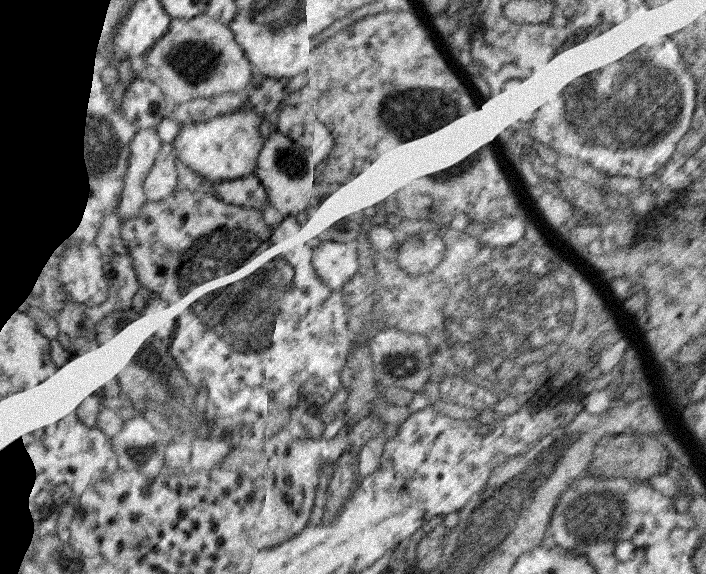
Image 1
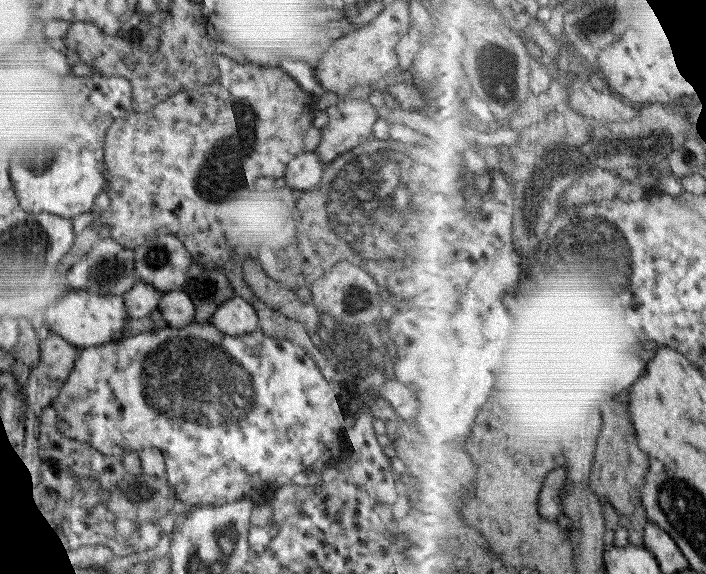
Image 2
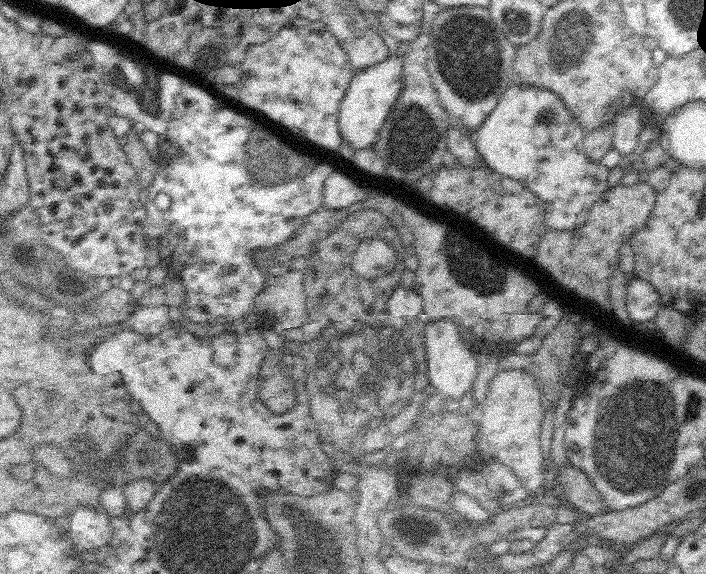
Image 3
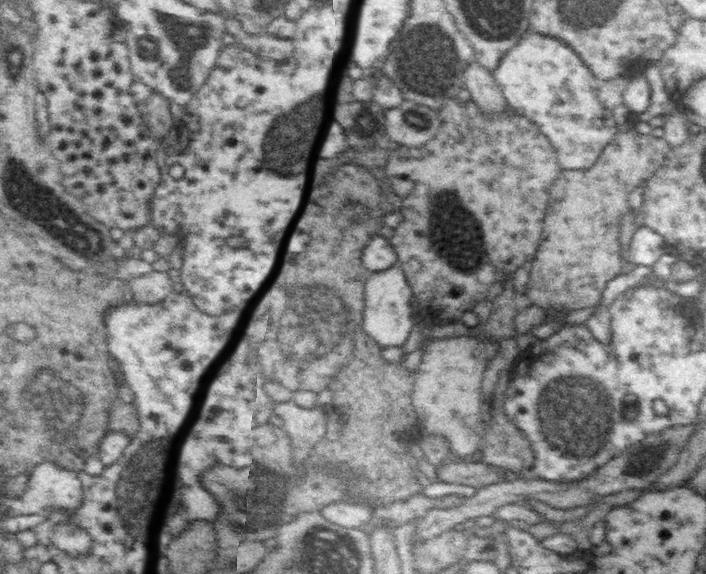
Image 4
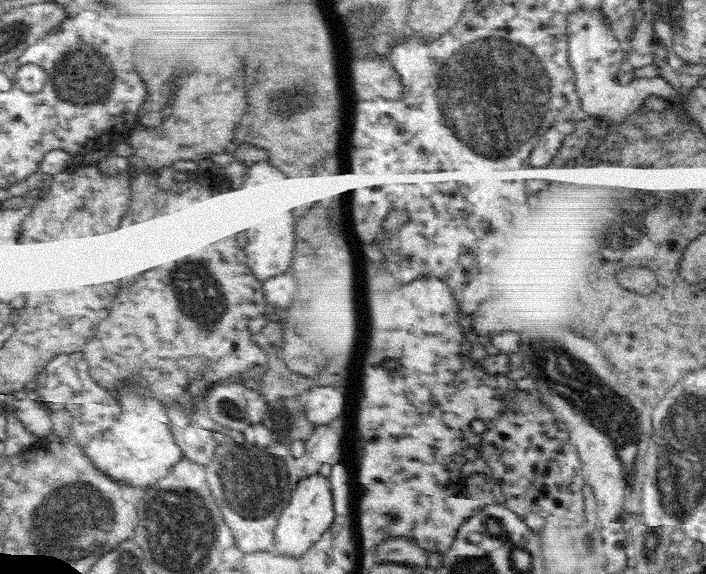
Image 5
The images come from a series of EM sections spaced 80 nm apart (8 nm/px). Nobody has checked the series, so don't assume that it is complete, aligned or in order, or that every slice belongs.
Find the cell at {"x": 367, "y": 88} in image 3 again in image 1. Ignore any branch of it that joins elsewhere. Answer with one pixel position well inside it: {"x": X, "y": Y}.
{"x": 230, "y": 146}

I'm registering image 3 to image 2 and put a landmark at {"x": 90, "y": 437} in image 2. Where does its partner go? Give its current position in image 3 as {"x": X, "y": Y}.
{"x": 273, "y": 46}

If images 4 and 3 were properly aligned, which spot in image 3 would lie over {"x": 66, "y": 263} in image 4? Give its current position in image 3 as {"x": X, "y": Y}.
{"x": 58, "y": 313}

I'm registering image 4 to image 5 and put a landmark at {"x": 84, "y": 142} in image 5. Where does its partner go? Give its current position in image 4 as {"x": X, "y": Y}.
{"x": 568, "y": 343}

